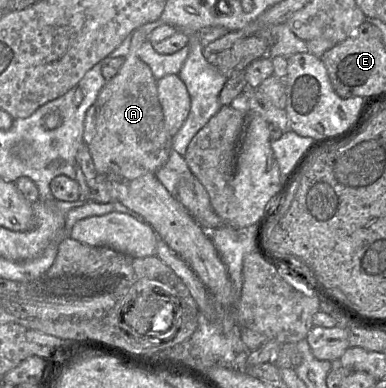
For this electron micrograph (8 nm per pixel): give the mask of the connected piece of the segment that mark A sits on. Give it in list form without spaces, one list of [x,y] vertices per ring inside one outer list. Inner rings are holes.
[[[143,28],[134,30],[130,53],[118,73],[106,81],[95,102],[96,131],[88,144],[99,176],[119,168],[120,164],[134,164],[155,173],[169,159],[171,140],[165,129],[164,115],[158,98],[157,80],[149,66],[136,56],[137,50],[149,36]]]

